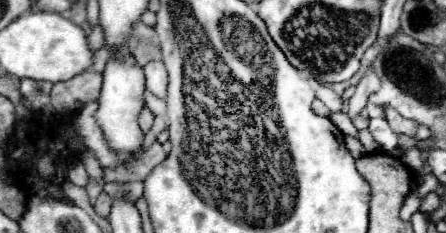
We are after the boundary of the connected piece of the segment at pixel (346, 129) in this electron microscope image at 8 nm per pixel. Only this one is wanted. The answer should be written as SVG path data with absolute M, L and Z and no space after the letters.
M338 112L338 114L330 114L330 120L336 124L336 128L338 128L342 134L350 134L350 136L358 138L358 130L354 128L352 120L350 120L346 114L342 114L342 112Z

